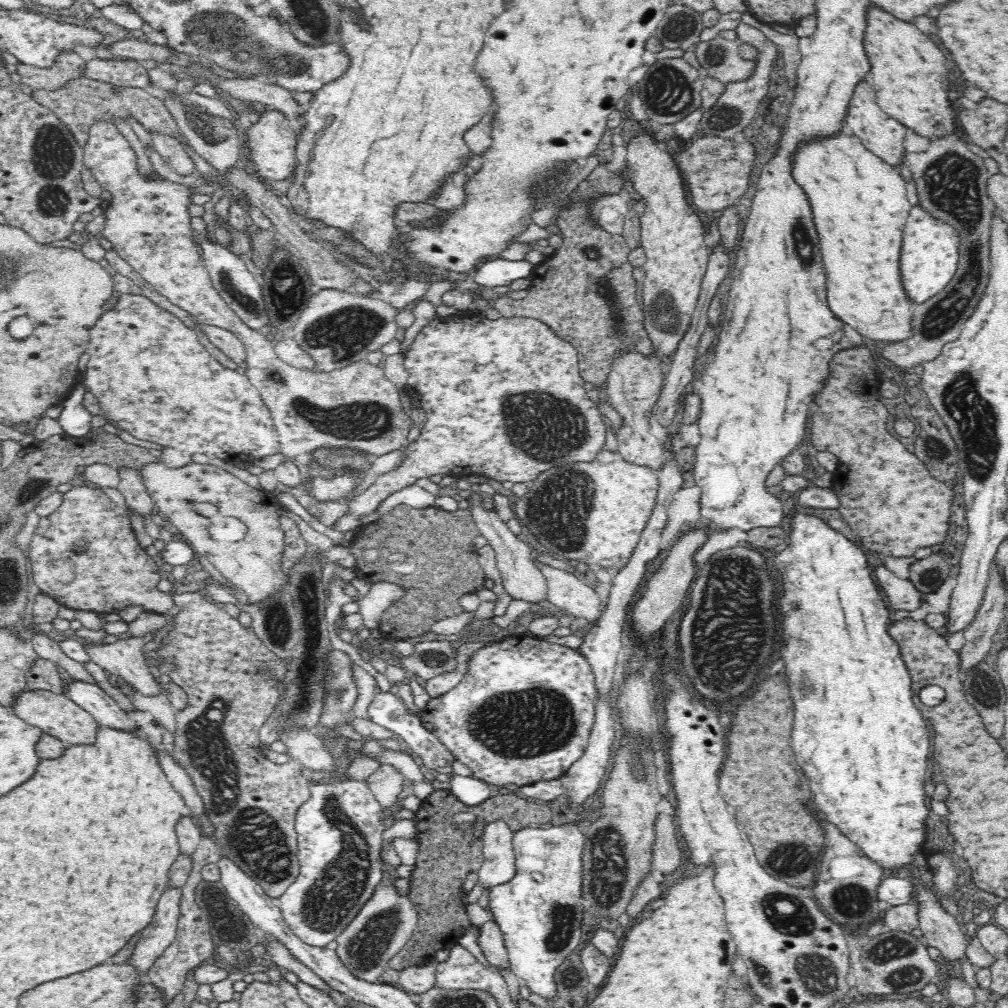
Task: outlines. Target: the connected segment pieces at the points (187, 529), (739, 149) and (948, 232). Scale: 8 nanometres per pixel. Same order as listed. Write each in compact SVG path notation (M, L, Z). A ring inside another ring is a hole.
M160 460L142 465L139 473L144 487L154 501L154 511L169 520L186 538L192 551L212 563L226 580L250 599L250 602L260 602L283 590L287 584L287 574L281 568L285 548L284 531L278 523L278 514L282 512L282 506L272 491L254 489L217 465L199 462L170 468ZM198 502L212 502L224 516L239 518L247 526L240 542L234 542L234 556L230 561L230 546L214 542L214 538L208 533L210 520L196 512Z
M706 135L690 140L684 152L674 152L674 159L689 181L693 195L692 204L704 212L722 212L736 205L746 194L755 160L755 147L741 138L724 139Z
M920 206L912 208L912 214L904 228L904 242L902 242L902 254L900 254L900 274L902 284L906 290L906 297L912 304L925 303L930 297L936 296L954 276L958 268L958 235L954 227L950 227L936 218L932 218L928 212L924 212Z

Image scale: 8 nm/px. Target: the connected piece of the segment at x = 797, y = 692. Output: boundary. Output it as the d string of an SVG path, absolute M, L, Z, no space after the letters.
M797 511L792 513L791 516L786 519L790 522L790 525L788 525L789 536L787 536L787 540L784 542L786 543L786 548L784 548L782 552L768 553L769 559L767 561L769 561L770 564L774 564L774 568L776 568L776 572L778 572L778 576L780 576L780 582L782 582L782 596L778 596L778 600L780 600L780 602L778 602L778 612L782 614L780 628L784 628L784 630L780 630L780 632L782 632L782 634L780 634L780 644L782 644L782 648L780 648L780 656L786 660L786 662L784 662L784 666L786 666L786 680L788 680L788 690L790 690L792 704L794 704L792 750L794 750L794 754L796 754L796 760L798 760L800 768L804 770L806 778L810 780L812 794L814 794L814 798L816 798L816 804L818 804L818 808L820 808L819 814L825 817L825 820L828 820L830 823L838 826L840 833L842 833L842 835L846 835L854 844L857 844L861 850L864 851L865 856L871 858L876 864L882 867L885 866L891 873L894 869L894 866L910 866L910 864L914 862L914 854L921 851L921 847L925 841L926 830L924 828L924 820L926 820L926 816L928 816L928 806L926 806L926 796L924 796L924 774L926 774L926 768L928 768L928 754L930 754L930 732L928 732L928 728L926 728L926 719L922 716L922 714L920 714L919 708L916 706L915 700L913 699L913 679L911 678L911 674L908 670L905 660L901 657L899 644L890 636L890 633L888 632L888 629L892 624L892 621L889 618L892 614L892 610L888 608L887 603L882 599L882 594L880 594L880 590L878 590L879 588L876 586L874 578L872 578L872 572L870 572L870 566L864 552L862 552L858 546L854 545L854 543L852 543L852 541L850 541L846 536L842 535L842 533L830 527L830 525L828 525L828 523L826 523L826 521L824 521L824 519L821 517Z

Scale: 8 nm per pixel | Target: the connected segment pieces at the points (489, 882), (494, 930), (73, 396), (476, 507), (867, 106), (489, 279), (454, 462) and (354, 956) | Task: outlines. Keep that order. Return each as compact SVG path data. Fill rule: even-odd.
M502 819L486 824L481 838L484 861L477 870L485 888L504 884L514 878L516 867L512 837L513 831Z
M494 919L481 926L477 944L490 967L499 972L502 972L504 969L510 969L504 937L502 937L502 931L500 931L500 927L498 927Z
M79 383L60 402L64 405L58 422L63 429L63 434L69 438L76 439L85 437L90 431L90 420L92 415L82 405L84 393L87 388L84 383Z
M475 492L469 499L471 502L471 512L475 524L479 529L479 534L488 539L492 549L496 552L496 567L502 575L502 585L509 595L514 599L528 600L531 604L538 604L547 598L547 581L539 572L539 569L533 564L533 548L526 541L520 540L514 535L503 522L494 509L486 510L480 505L479 495Z
M860 82L853 92L844 120L846 120L848 128L869 151L895 167L904 161L905 146L903 142L906 140L906 127L892 116L884 114L877 103L875 90L876 88L872 88L868 82Z
M496 258L482 263L472 277L482 286L508 286L518 278L527 278L532 268L533 264L525 258L521 260Z
M476 308L457 311L452 316L436 314L415 336L404 357L403 363L409 374L405 390L414 399L415 406L426 412L426 423L420 436L407 446L405 461L398 468L380 475L366 490L353 497L348 502L348 510L330 524L334 531L356 530L364 524L361 520L371 515L384 498L408 487L418 478L428 478L432 474L468 478L480 474L498 482L527 483L544 470L568 463L590 462L604 446L606 425L597 405L584 389L586 381L579 369L576 347L535 318L501 316L498 320L490 319ZM480 324L492 336L478 336Z
M384 845L381 858L386 864L386 876L376 887L370 900L360 909L354 920L338 935L334 941L334 949L340 960L348 967L354 976L366 982L377 982L380 974L388 966L388 961L408 942L418 923L416 907L410 903L408 896L398 896L394 886L397 877L395 869L401 864L398 853Z

